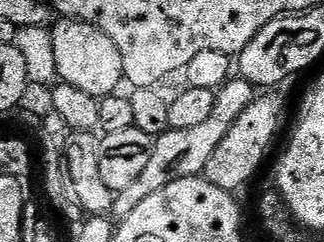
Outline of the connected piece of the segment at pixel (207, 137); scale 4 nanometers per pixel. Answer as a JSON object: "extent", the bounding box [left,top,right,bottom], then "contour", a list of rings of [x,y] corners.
{"extent":[110,77,257,220],"contour":[[[232,77],[223,89],[218,91],[213,104],[213,116],[201,124],[196,124],[193,128],[177,128],[176,130],[166,130],[161,137],[155,139],[153,156],[149,156],[149,164],[142,170],[141,176],[133,180],[124,190],[118,191],[115,196],[115,203],[110,208],[110,213],[116,219],[122,220],[137,208],[137,204],[142,204],[144,200],[149,200],[153,192],[165,188],[170,182],[176,182],[182,178],[198,178],[203,173],[203,169],[209,164],[209,156],[217,149],[217,144],[225,140],[229,128],[233,128],[233,120],[249,108],[249,104],[257,97],[256,87],[252,86],[245,78]]]}

